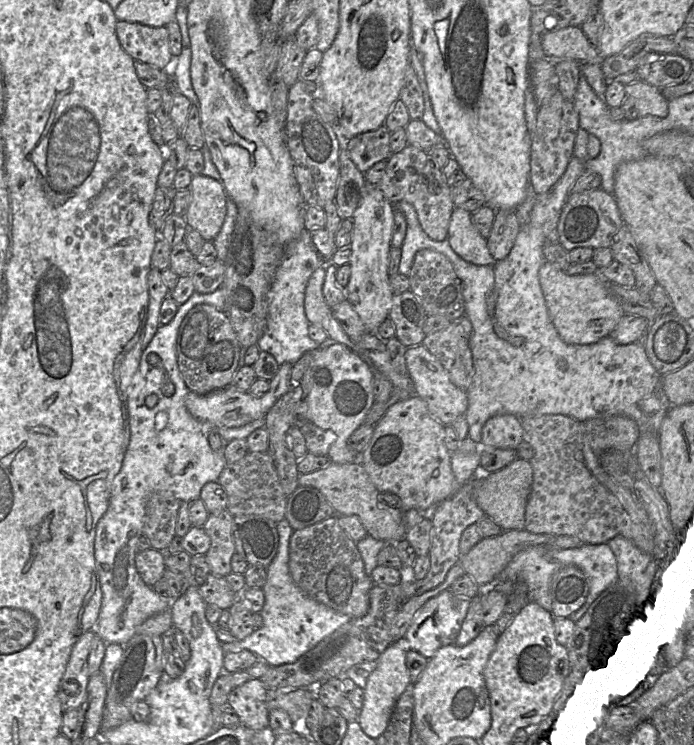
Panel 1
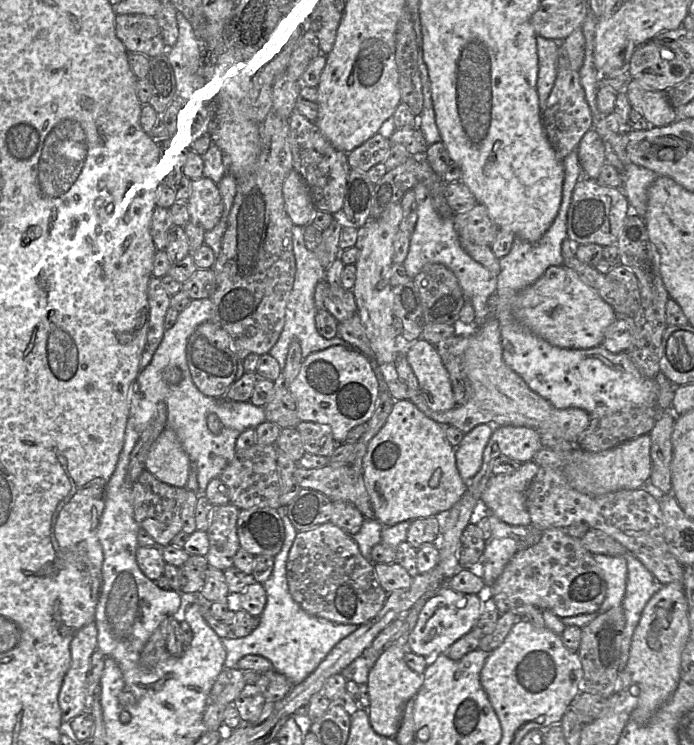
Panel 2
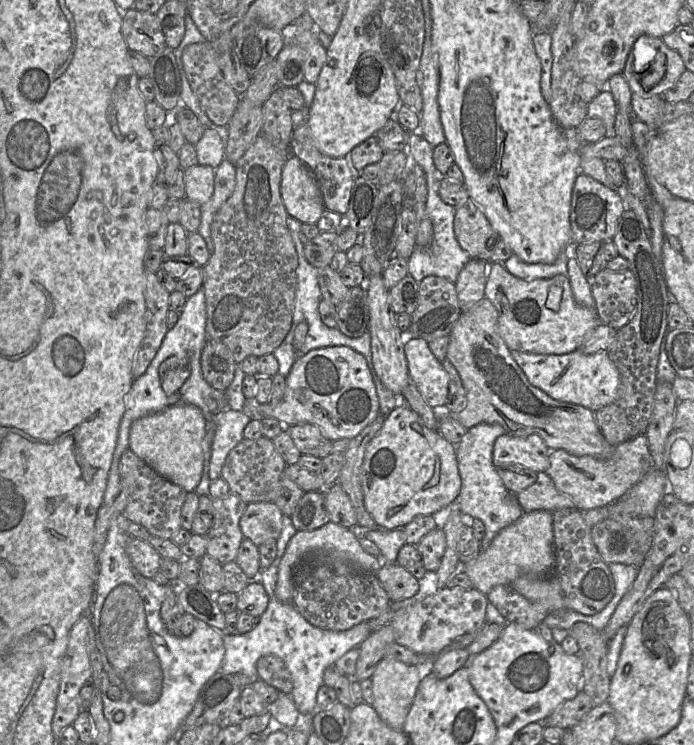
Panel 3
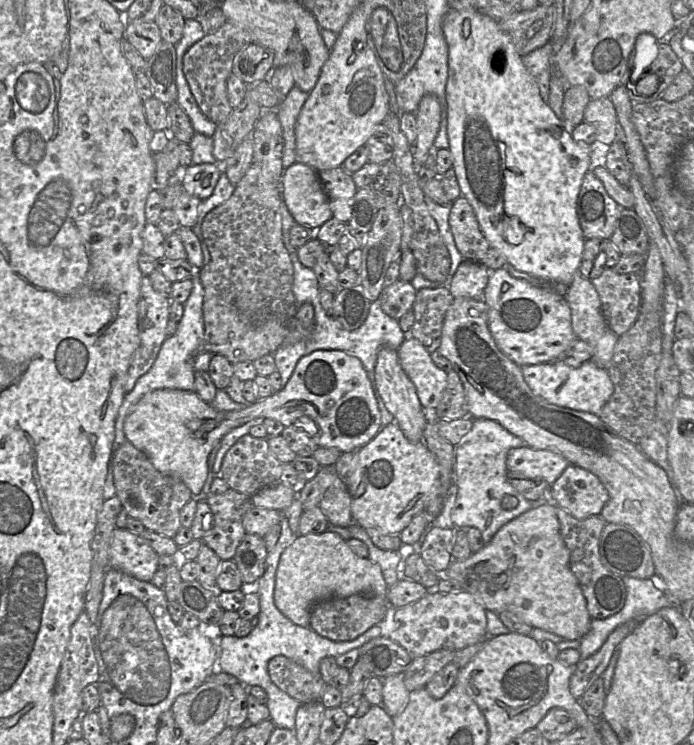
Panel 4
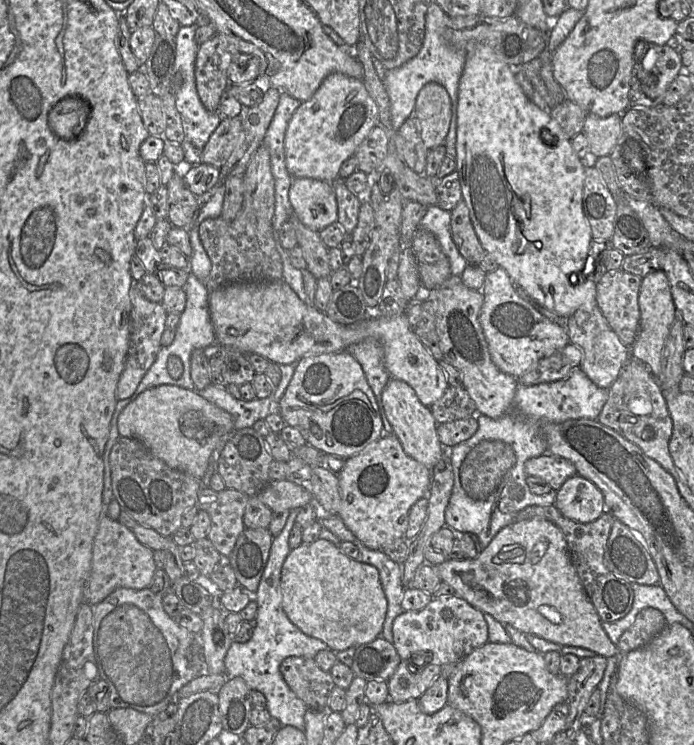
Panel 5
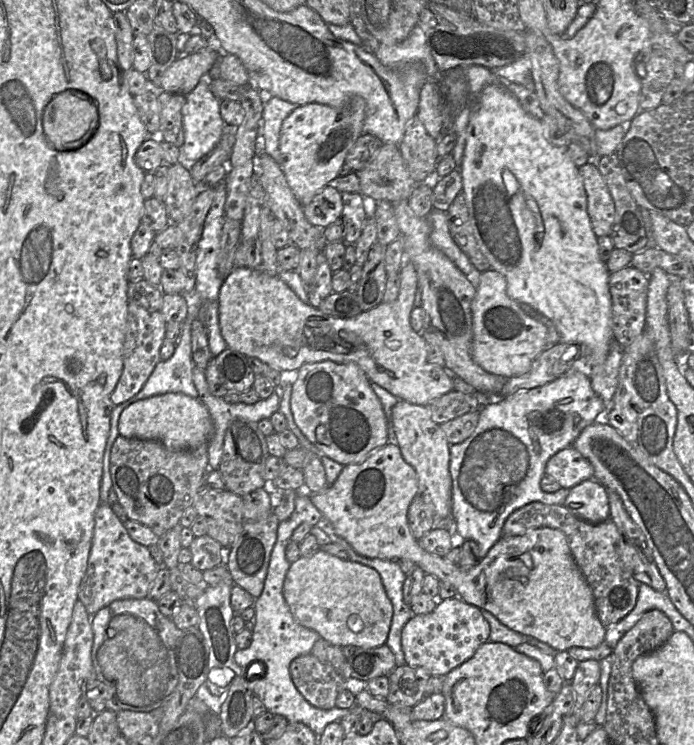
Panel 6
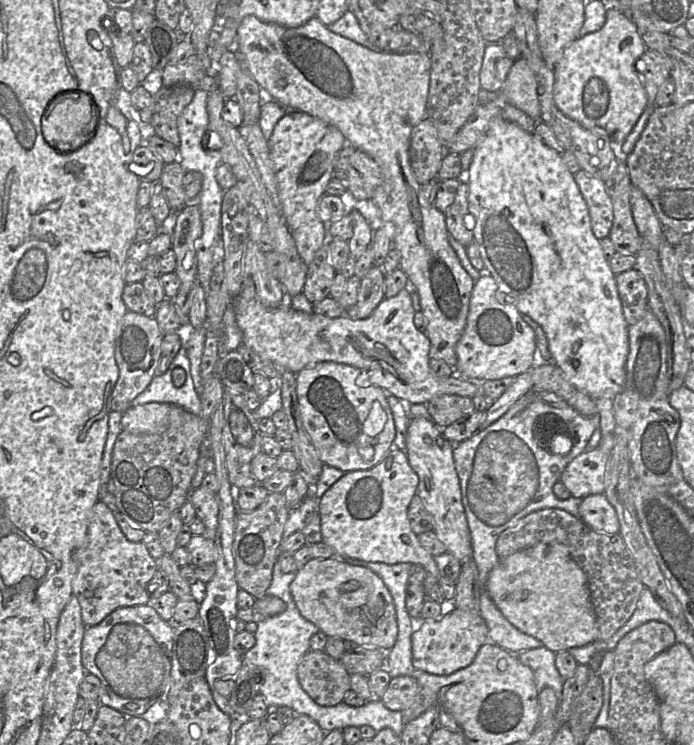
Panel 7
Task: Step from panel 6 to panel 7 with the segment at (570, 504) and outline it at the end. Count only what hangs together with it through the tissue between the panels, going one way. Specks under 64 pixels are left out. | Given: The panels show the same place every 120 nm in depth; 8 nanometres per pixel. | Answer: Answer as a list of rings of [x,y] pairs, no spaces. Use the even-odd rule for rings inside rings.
[[[605,494],[589,495],[581,500],[579,518],[592,529],[606,534],[619,534],[619,521]]]

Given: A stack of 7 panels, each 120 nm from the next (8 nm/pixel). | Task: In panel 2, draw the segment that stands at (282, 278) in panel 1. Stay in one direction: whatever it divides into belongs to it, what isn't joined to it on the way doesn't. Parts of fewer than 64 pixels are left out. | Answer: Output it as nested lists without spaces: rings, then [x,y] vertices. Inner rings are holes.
[[[300,225],[292,226],[292,242],[293,252],[296,262],[296,273],[292,286],[292,290],[289,294],[286,309],[285,309],[285,322],[280,336],[275,345],[268,352],[279,363],[281,370],[285,366],[286,357],[288,354],[289,346],[291,342],[298,341],[301,346],[302,357],[306,358],[313,352],[324,350],[332,345],[342,345],[346,348],[354,348],[345,340],[339,338],[338,334],[331,339],[322,337],[315,325],[316,307],[314,303],[314,292],[317,283],[324,278],[325,269],[320,264],[315,253],[305,246],[303,237],[304,227]]]

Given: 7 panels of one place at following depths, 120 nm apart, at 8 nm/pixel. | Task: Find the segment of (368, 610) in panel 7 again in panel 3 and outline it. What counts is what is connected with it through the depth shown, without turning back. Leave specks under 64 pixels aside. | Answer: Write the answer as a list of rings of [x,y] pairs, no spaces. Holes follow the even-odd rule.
[[[332,521],[309,531],[297,531],[290,539],[278,568],[275,595],[283,603],[293,604],[293,570],[299,560],[312,551],[323,551],[331,557],[349,562],[360,570],[375,573],[382,567],[377,557],[367,553],[360,545],[359,539],[348,527],[341,526]]]

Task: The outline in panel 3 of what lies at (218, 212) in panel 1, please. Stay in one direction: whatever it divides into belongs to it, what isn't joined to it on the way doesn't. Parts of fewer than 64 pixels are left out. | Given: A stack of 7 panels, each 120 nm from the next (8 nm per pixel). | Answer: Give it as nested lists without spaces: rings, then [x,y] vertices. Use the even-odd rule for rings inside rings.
[[[195,165],[184,169],[186,199],[203,205],[214,192],[215,169],[208,165]]]

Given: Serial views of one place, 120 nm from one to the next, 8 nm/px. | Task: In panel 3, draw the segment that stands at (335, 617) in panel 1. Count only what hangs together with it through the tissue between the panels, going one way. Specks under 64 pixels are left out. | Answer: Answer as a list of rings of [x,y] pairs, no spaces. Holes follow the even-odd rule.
[[[283,514],[282,531],[277,540],[275,559],[266,569],[260,568],[260,571],[250,580],[262,583],[269,597],[268,606],[252,631],[245,634],[223,635],[225,655],[220,668],[224,673],[258,676],[256,664],[260,657],[273,655],[281,659],[291,673],[293,690],[291,695],[280,692],[278,698],[268,705],[268,711],[274,725],[286,729],[294,728],[299,713],[304,715],[315,713],[317,692],[324,684],[324,670],[352,648],[359,648],[360,644],[372,633],[368,622],[362,622],[345,631],[317,628],[306,621],[293,604],[278,600],[275,595],[278,568],[287,545],[296,532],[291,516]]]

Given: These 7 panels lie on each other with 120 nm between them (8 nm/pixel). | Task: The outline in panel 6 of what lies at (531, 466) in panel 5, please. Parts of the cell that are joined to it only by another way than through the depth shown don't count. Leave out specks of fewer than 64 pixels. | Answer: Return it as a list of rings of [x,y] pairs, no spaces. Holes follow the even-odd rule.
[[[574,447],[558,451],[547,462],[545,475],[553,477],[562,488],[571,489],[579,483],[593,479],[593,466]]]

